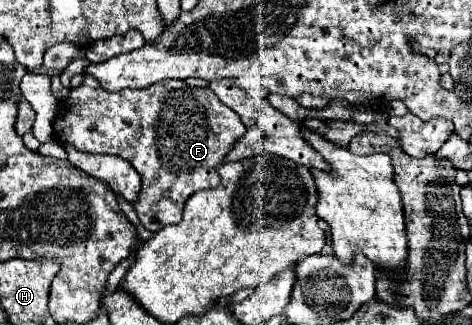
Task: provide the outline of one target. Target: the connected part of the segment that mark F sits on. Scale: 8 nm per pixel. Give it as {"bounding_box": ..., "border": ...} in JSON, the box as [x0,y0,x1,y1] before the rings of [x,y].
{"bounding_box":[53,75,245,233],"border":[[[83,75],[83,83],[69,91],[69,99],[61,105],[53,129],[61,143],[69,143],[75,149],[89,153],[117,155],[135,167],[135,171],[141,175],[141,191],[133,207],[141,225],[153,233],[165,225],[181,221],[183,205],[191,193],[219,185],[215,167],[223,163],[223,157],[233,147],[235,139],[245,133],[245,125],[237,113],[225,107],[209,87],[189,87],[185,81],[169,79],[143,89],[109,93],[95,83],[95,79],[89,79],[89,75]]]}

